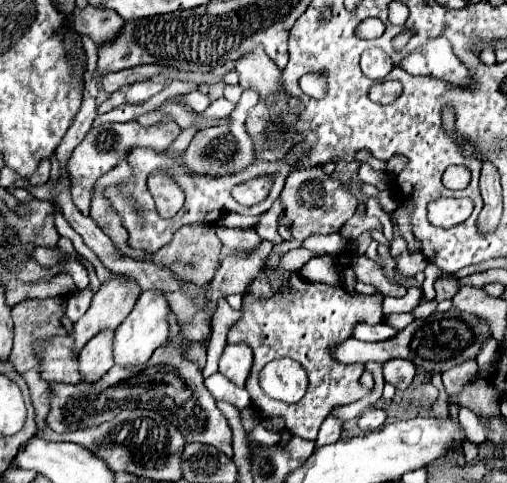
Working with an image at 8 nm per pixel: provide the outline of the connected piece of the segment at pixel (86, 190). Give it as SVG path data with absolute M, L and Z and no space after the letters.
M131 121L131 123L105 123L105 125L91 129L69 159L71 195L73 195L77 209L83 215L89 215L89 205L91 205L97 179L105 175L107 171L115 169L115 165L119 165L121 161L127 161L127 153L131 153L133 147L151 147L157 153L165 153L177 135L179 135L177 123L157 123L151 127L141 127L137 121Z

